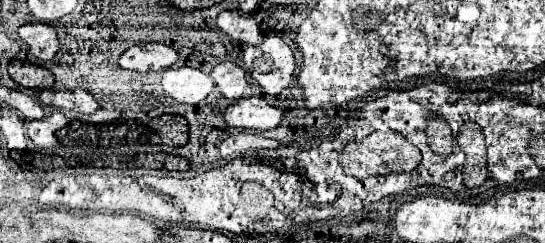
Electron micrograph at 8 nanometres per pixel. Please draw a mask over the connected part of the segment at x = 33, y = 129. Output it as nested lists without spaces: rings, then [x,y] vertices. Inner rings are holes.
[[[52,112],[42,120],[32,120],[28,124],[28,136],[38,148],[54,148],[56,144],[56,128],[64,128],[68,122],[76,122],[78,118],[66,118],[64,112]]]

